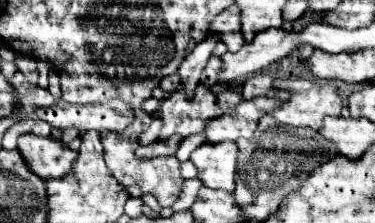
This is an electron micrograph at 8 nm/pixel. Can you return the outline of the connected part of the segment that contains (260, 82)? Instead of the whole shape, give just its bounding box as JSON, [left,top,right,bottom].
[241,73,287,101]

